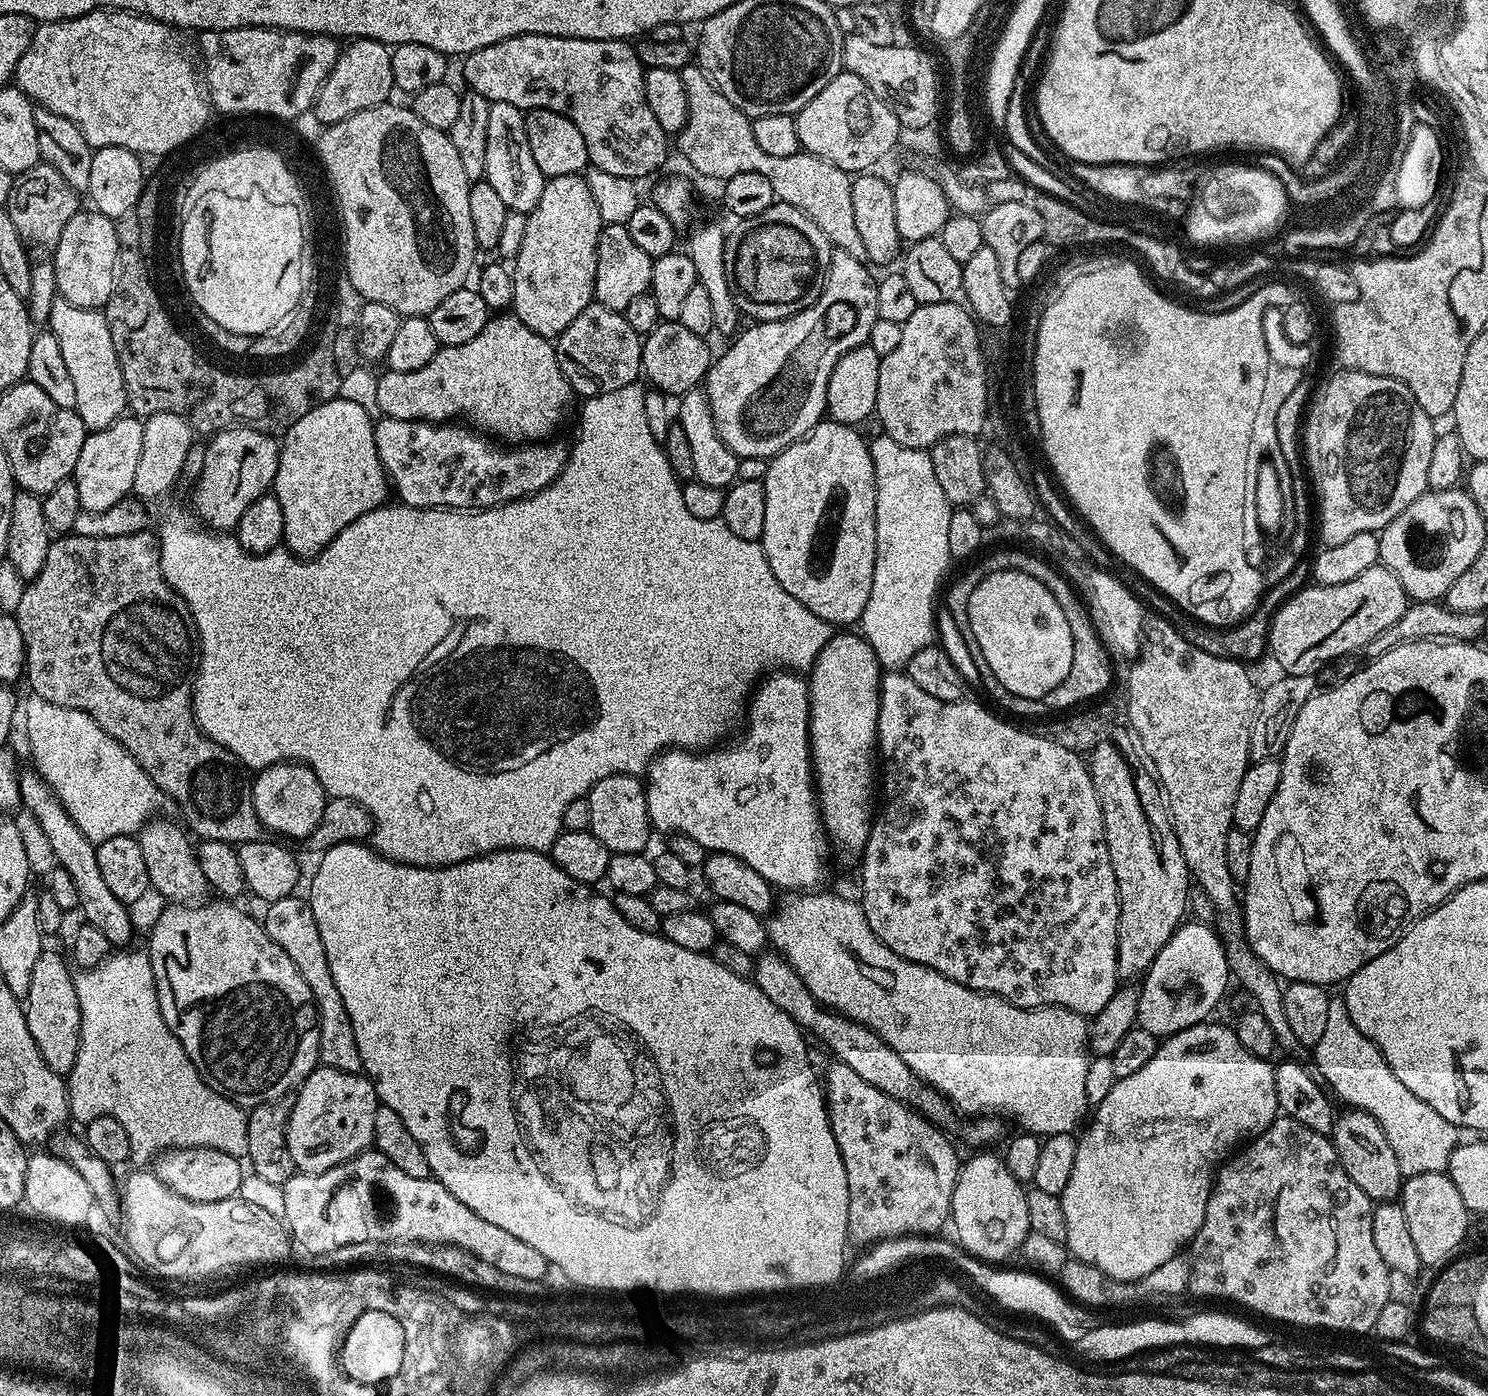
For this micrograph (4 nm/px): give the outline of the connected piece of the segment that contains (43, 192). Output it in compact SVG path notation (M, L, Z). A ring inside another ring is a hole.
M41 162L13 183L6 207L10 214L10 222L14 222L18 234L29 249L52 250L55 249L58 238L62 238L66 222L70 222L70 218L74 218L74 214L81 211L82 204L79 199L81 200L81 197L76 189L70 186L70 182L66 182L66 178L62 178L62 174L58 174L58 170Z

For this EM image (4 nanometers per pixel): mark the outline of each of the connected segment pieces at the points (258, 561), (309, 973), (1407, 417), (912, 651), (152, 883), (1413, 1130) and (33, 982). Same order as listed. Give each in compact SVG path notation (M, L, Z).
M637 382L630 386L622 386L622 390L610 390L610 394L587 397L581 403L584 405L580 408L580 429L576 432L576 441L570 444L568 461L565 462L563 470L554 478L554 482L550 482L533 496L523 496L520 500L511 500L509 504L499 504L496 508L457 510L454 508L381 506L370 510L368 515L350 522L350 526L346 526L346 530L329 542L318 555L305 560L299 556L293 556L283 546L259 554L248 552L237 542L235 535L205 530L199 523L192 524L193 517L191 515L188 517L184 512L170 513L161 522L160 528L158 527L160 569L170 587L188 603L188 609L196 623L198 671L192 690L192 712L196 715L196 724L200 731L209 740L225 748L227 752L233 752L248 770L259 770L268 768L272 764L285 762L308 765L310 770L314 770L314 774L318 774L318 782L322 782L325 793L329 797L350 798L370 813L373 821L378 825L374 832L374 840L376 836L374 847L380 855L385 856L387 860L397 860L400 864L413 864L419 868L445 868L451 864L473 860L475 856L486 856L490 852L505 852L507 848L547 853L552 843L560 837L562 813L566 810L566 806L570 806L570 802L587 797L588 791L598 782L602 782L602 778L614 774L643 777L647 773L648 765L662 752L673 748L707 750L713 747L719 741L716 739L726 735L728 727L739 716L741 719L745 715L746 701L761 678L777 670L791 670L797 674L807 673L818 658L818 654L822 654L826 642L832 640L834 628L822 618L818 618L818 614L806 610L806 606L802 606L802 602L798 602L794 594L786 594L786 590L782 590L782 582L774 578L774 570L770 570L770 562L766 562L763 544L755 540L738 538L738 534L734 534L734 530L726 526L723 518L703 520L688 509L688 504L684 501L684 492L680 489L682 481L674 474L668 461L667 451L650 434L643 406L646 388L642 384Z
M300 894L278 898L278 902L263 909L262 923L266 934L290 954L290 962L298 966L298 974L306 978L310 994L316 1003L316 1015L320 1018L320 1064L325 1068L359 1073L362 1069L362 1054L358 1054L358 1042L354 1042L354 1026L350 1014L346 1014L346 1005L342 1003L342 994L334 986L334 974L330 974L330 962L326 962L326 946L322 946L322 934L318 934L318 922L314 922L314 910L307 899Z
M1340 370L1325 382L1320 393L1315 393L1302 428L1302 452L1320 499L1320 536L1325 545L1338 546L1338 542L1346 542L1354 534L1379 533L1410 502L1429 491L1426 474L1438 435L1432 424L1433 417L1418 406L1406 385L1394 378Z
M883 434L871 437L868 449L876 471L876 561L870 602L866 602L866 610L860 615L858 628L874 650L881 669L904 670L910 660L934 640L932 603L936 600L936 587L950 565L948 536L954 505L946 498L934 475L931 451L907 448Z
M160 819L148 821L138 833L149 887L171 903L199 903L205 897L203 895L207 895L209 887L201 864L197 862L195 847L190 844L187 831L181 825L178 827L168 820Z
M1330 999L1326 1030L1322 1038L1318 1038L1314 1055L1315 1071L1330 1089L1331 1095L1337 1101L1345 1100L1349 1109L1370 1114L1382 1126L1382 1134L1386 1134L1390 1146L1394 1146L1398 1166L1405 1178L1447 1172L1450 1154L1462 1140L1461 1129L1446 1122L1446 1118L1434 1110L1434 1106L1426 1106L1426 1102L1410 1094L1410 1090L1398 1082L1394 1070L1390 1070L1386 1058L1382 1058L1378 1046L1374 1046L1374 1042L1370 1042L1370 1038L1366 1038L1358 1026L1354 1026L1343 999Z
M51 950L41 952L34 966L34 974L30 977L30 990L26 997L26 1015L30 1034L46 1066L50 1066L50 1070L54 1070L63 1077L67 1077L71 1072L78 1058L78 1046L80 1045L80 1003L72 981L73 969L69 961L65 960Z

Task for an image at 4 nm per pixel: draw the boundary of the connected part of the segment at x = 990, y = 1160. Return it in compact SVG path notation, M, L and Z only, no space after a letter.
M980 1150L963 1161L960 1177L956 1180L954 1194L952 1195L952 1210L950 1213L951 1227L956 1227L955 1239L959 1247L970 1256L985 1262L1004 1262L1007 1256L1015 1257L1020 1251L1022 1242L1028 1237L1030 1231L1030 1214L1026 1210L1028 1193L1025 1185L1006 1170L1003 1159L996 1156L992 1150Z

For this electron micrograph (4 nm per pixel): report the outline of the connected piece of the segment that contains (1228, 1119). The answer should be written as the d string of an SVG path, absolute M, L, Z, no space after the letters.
M1201 1022L1190 1026L1186 1030L1176 1032L1167 1037L1157 1047L1154 1058L1138 1070L1138 1074L1130 1074L1130 1078L1117 1080L1114 1090L1102 1098L1102 1102L1095 1105L1092 1125L1083 1129L1084 1137L1078 1140L1078 1158L1074 1158L1074 1171L1070 1173L1070 1182L1066 1182L1066 1190L1060 1197L1062 1210L1066 1214L1066 1247L1075 1259L1086 1262L1090 1266L1098 1266L1102 1274L1110 1274L1115 1280L1141 1280L1150 1274L1150 1270L1158 1270L1170 1258L1174 1258L1181 1248L1198 1234L1202 1222L1206 1218L1206 1206L1212 1193L1218 1169L1243 1145L1262 1135L1278 1115L1278 1098L1274 1090L1275 1067L1265 1057L1250 1054L1242 1042L1238 1042L1235 1031L1224 1024Z

